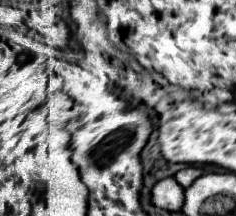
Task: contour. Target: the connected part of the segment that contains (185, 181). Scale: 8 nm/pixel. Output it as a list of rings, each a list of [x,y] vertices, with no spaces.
[[[185,167],[185,169],[181,169],[181,171],[175,173],[175,181],[177,181],[183,189],[187,189],[201,173],[203,173],[203,171],[197,169],[197,167]]]

